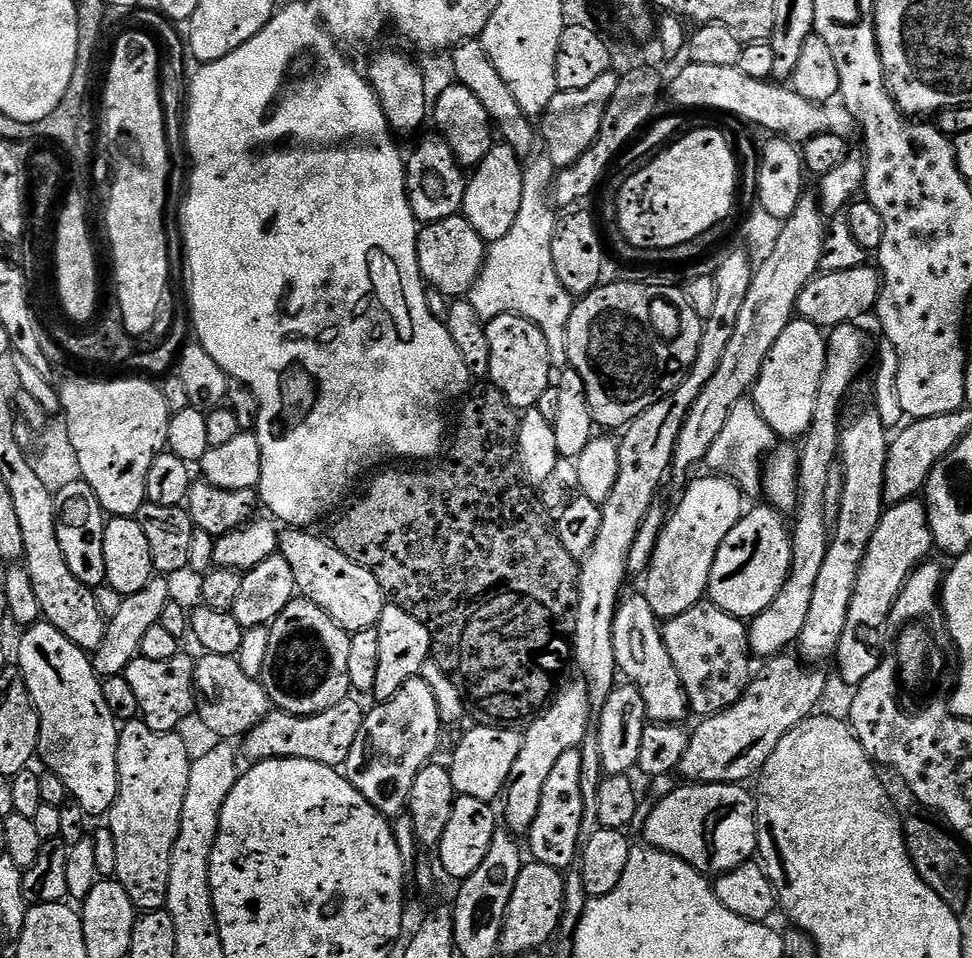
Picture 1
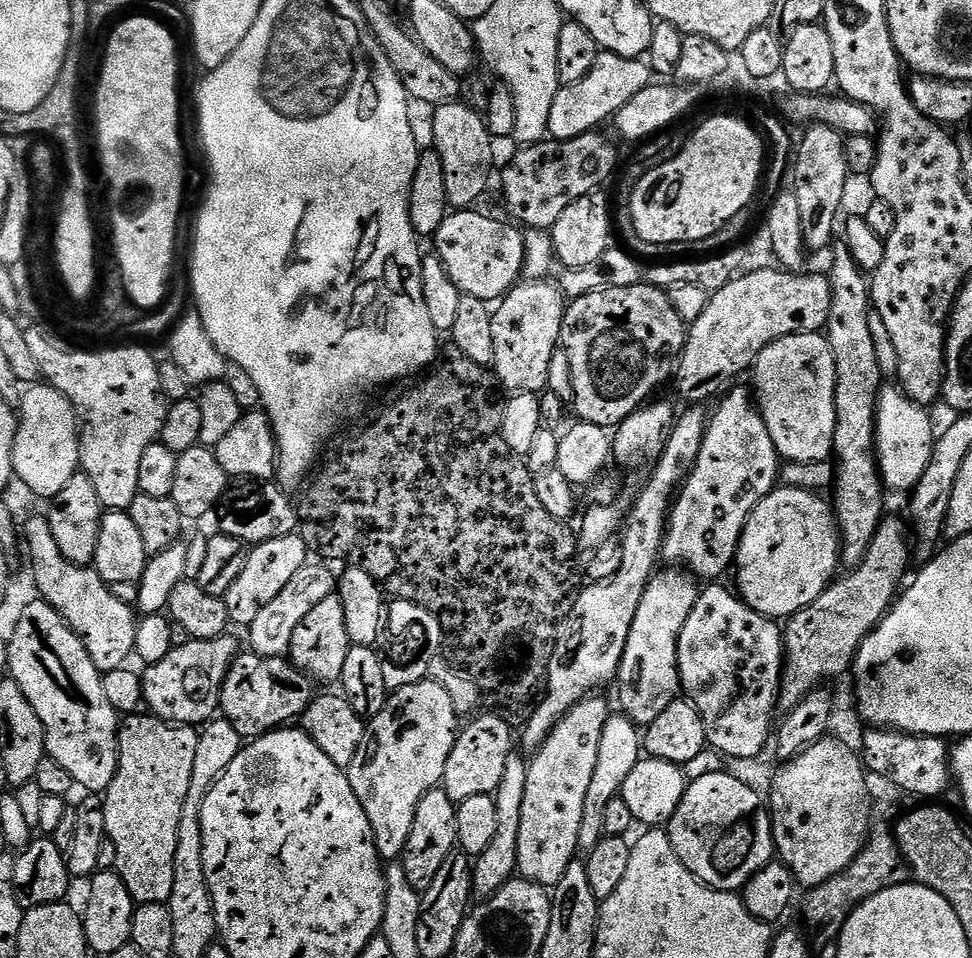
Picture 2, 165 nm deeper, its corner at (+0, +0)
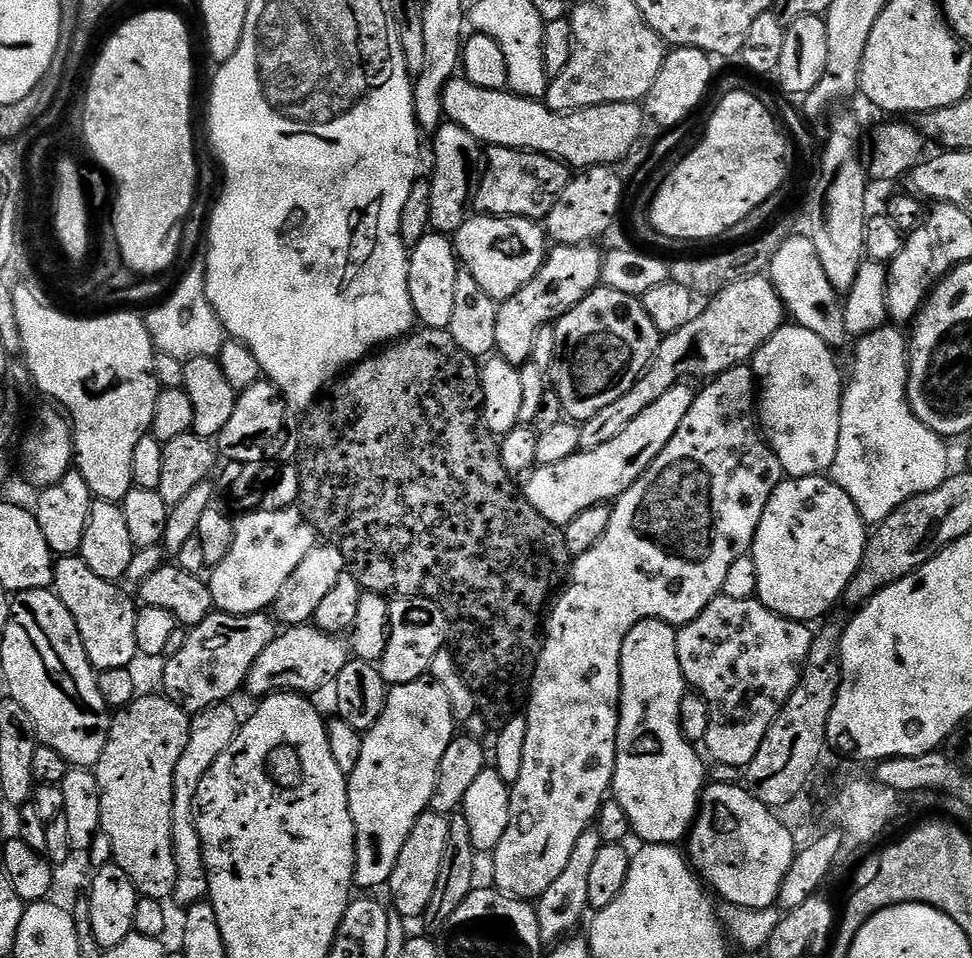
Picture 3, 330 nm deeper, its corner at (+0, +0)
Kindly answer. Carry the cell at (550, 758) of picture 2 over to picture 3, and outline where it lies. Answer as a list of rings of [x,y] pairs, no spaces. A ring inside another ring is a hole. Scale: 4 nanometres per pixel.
[[[737,366],[726,370],[721,376],[713,376],[701,388],[704,389],[699,389],[695,393],[693,405],[690,406],[690,410],[682,419],[682,424],[678,426],[678,430],[666,444],[665,449],[654,458],[653,464],[641,477],[611,505],[610,522],[606,526],[606,532],[581,556],[571,561],[570,579],[551,605],[550,615],[546,620],[548,641],[545,639],[540,649],[540,658],[536,663],[536,672],[532,675],[532,687],[526,701],[528,717],[526,746],[522,750],[522,770],[518,774],[518,782],[510,788],[512,794],[510,826],[506,826],[506,834],[502,834],[502,842],[498,842],[496,851],[490,856],[493,880],[491,883],[507,896],[515,896],[518,900],[532,902],[543,892],[550,890],[550,886],[554,886],[554,881],[562,874],[566,862],[570,862],[570,853],[574,851],[578,838],[582,838],[584,831],[595,825],[596,818],[600,814],[600,807],[604,805],[605,800],[609,799],[616,769],[616,735],[620,725],[620,655],[626,634],[630,634],[630,630],[643,620],[661,620],[673,626],[683,626],[694,622],[694,618],[698,618],[698,614],[702,614],[702,610],[710,606],[713,598],[725,591],[724,583],[727,582],[736,560],[742,559],[743,556],[745,559],[751,553],[758,522],[762,522],[762,514],[766,510],[766,502],[770,502],[774,490],[781,480],[785,479],[778,458],[772,453],[772,448],[758,427],[758,385],[755,376],[752,375],[751,367]]]

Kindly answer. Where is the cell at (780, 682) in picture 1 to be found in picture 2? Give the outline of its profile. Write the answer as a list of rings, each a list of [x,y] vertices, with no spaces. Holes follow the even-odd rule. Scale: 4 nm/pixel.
[[[887,515],[881,520],[874,541],[859,566],[849,571],[845,580],[840,578],[829,584],[810,606],[787,617],[782,628],[784,673],[780,676],[781,709],[793,709],[816,689],[827,685],[827,680],[839,681],[844,678],[839,676],[847,672],[849,675],[862,642],[876,629],[897,599],[900,580],[909,560],[912,560],[912,550],[910,544],[908,548],[906,528],[900,519]]]

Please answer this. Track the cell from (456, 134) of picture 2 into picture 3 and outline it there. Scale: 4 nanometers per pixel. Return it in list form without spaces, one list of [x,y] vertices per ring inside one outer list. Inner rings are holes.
[[[444,122],[434,135],[434,147],[437,154],[437,165],[434,167],[430,179],[432,186],[430,190],[430,228],[434,232],[455,234],[466,223],[470,215],[470,205],[474,200],[474,177],[482,164],[482,145],[479,140],[474,138],[474,134],[466,134],[466,130],[462,130],[462,126]]]

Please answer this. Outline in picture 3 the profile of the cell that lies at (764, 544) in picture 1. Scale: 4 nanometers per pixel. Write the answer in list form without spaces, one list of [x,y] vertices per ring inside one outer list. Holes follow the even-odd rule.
[[[827,475],[785,478],[774,490],[762,522],[758,522],[752,543],[750,561],[756,567],[756,592],[761,604],[771,612],[791,620],[813,622],[819,616],[827,617],[839,600],[845,599],[850,582],[863,562],[863,554],[870,537],[869,525],[858,514],[858,506],[850,502],[850,494],[842,490]]]

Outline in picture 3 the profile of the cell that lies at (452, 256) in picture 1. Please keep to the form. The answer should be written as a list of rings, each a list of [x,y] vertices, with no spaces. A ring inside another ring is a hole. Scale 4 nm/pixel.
[[[472,214],[454,234],[456,259],[463,271],[470,273],[474,282],[497,302],[509,300],[538,270],[546,259],[546,232],[537,221],[524,216],[490,216]]]

